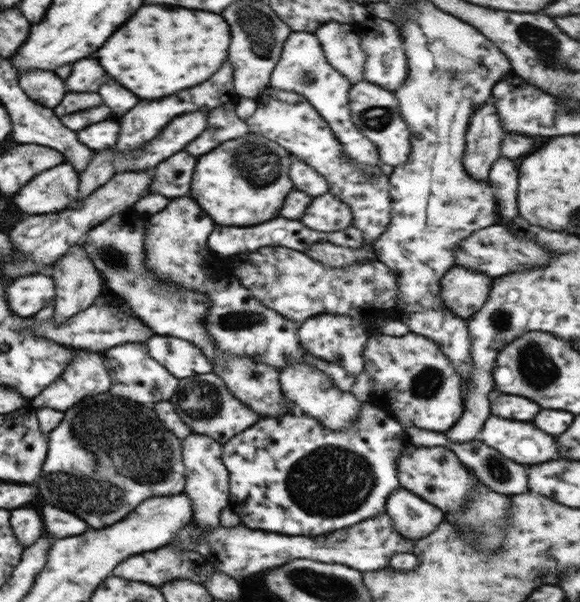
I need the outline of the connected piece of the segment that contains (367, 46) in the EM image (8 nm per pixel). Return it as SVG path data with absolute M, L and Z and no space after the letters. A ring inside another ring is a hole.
M369 16L352 27L354 33L360 36L360 45L365 53L363 80L395 92L404 83L409 72L401 29L391 21L376 16Z

